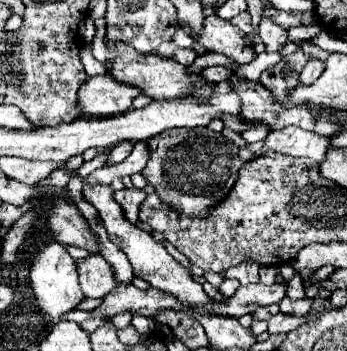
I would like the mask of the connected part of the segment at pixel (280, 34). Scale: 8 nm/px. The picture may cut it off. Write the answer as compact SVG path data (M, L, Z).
M266 18L260 22L260 38L266 44L268 52L280 52L284 48L284 42L288 40L286 30L276 26L272 20L266 20Z

